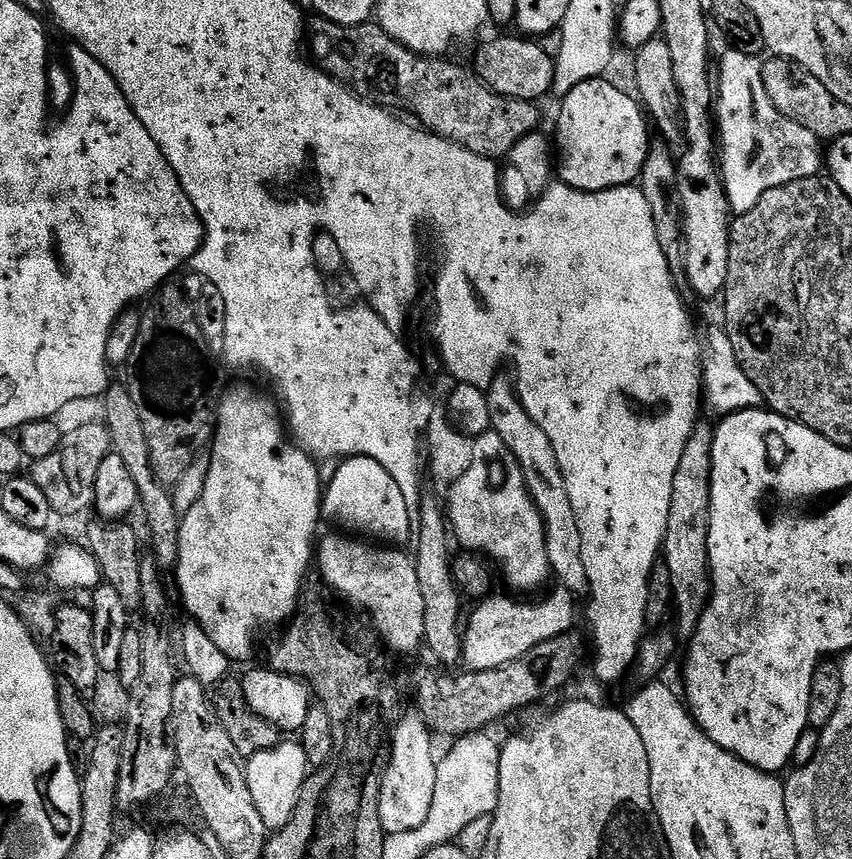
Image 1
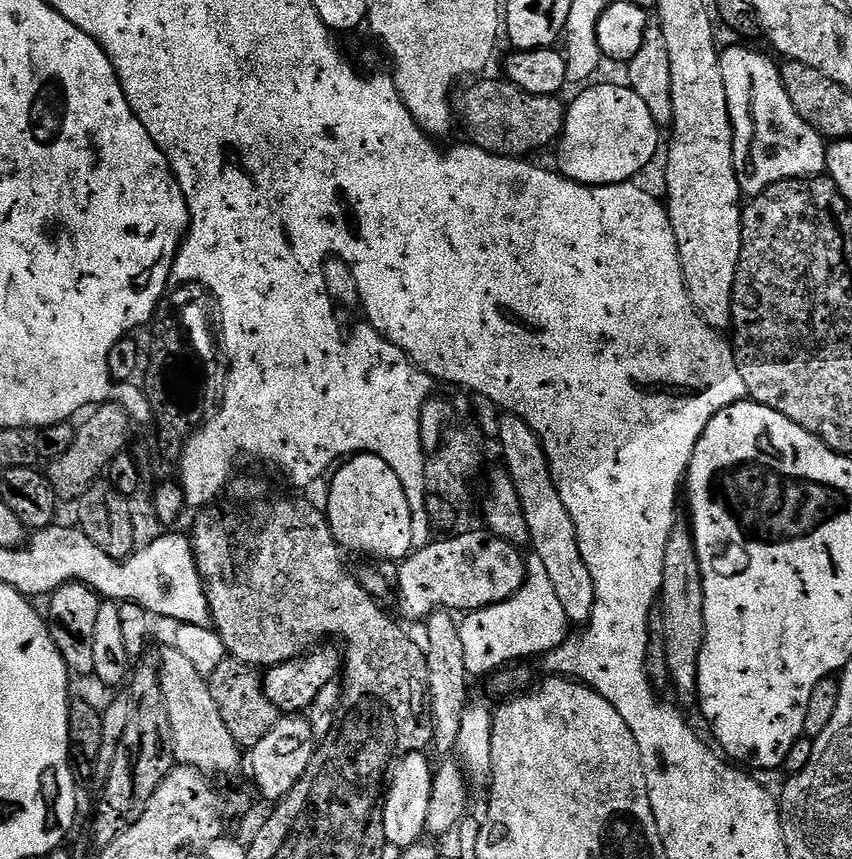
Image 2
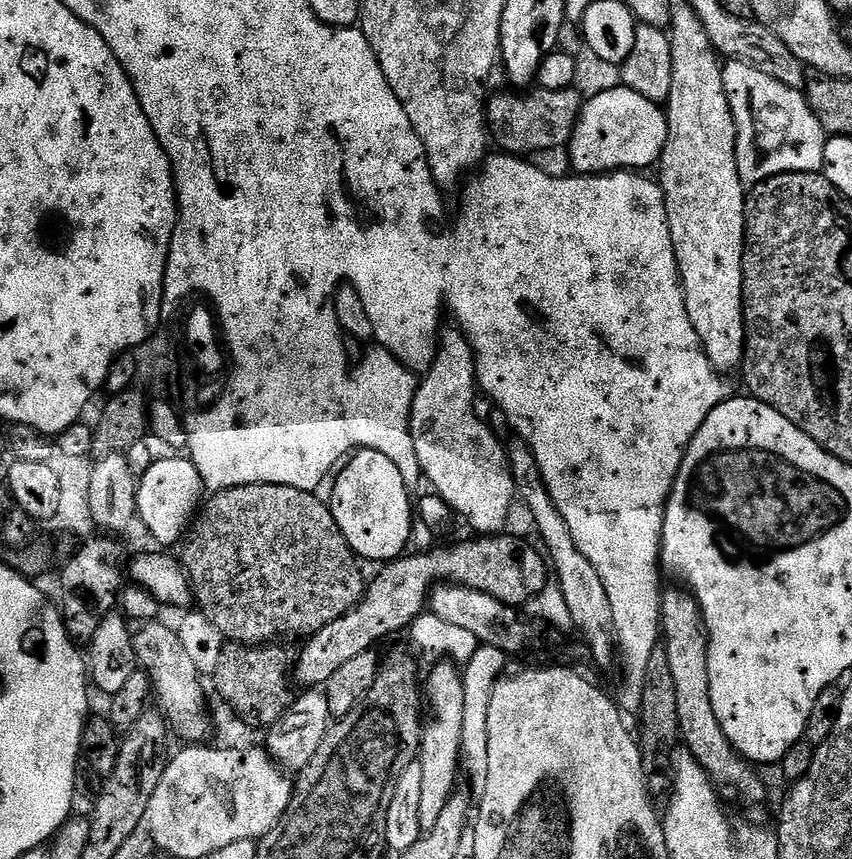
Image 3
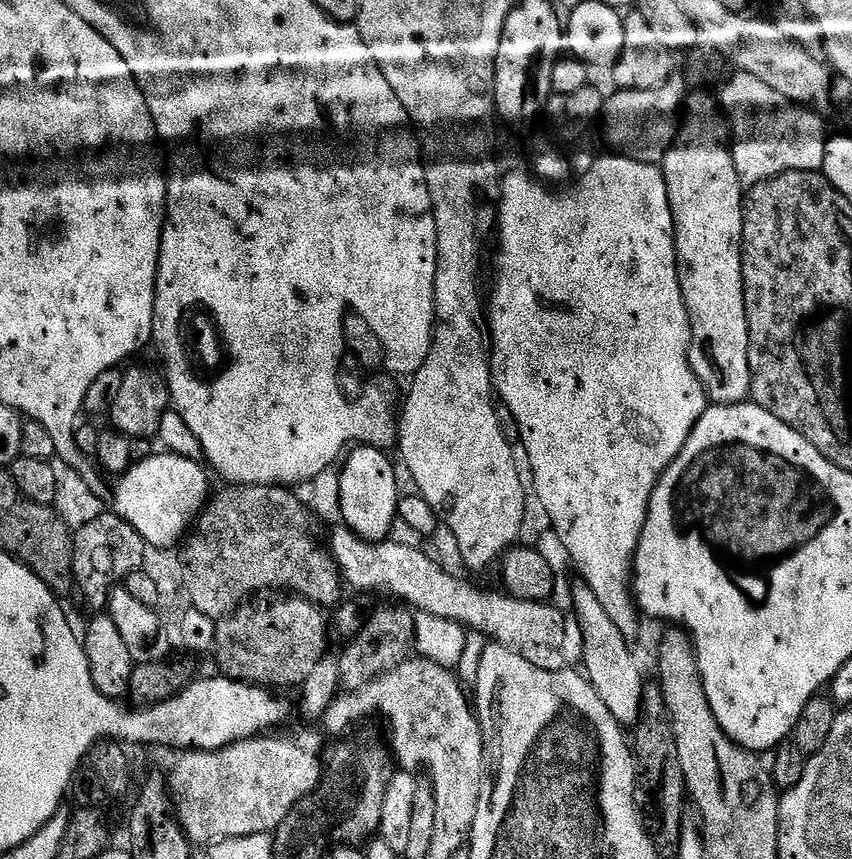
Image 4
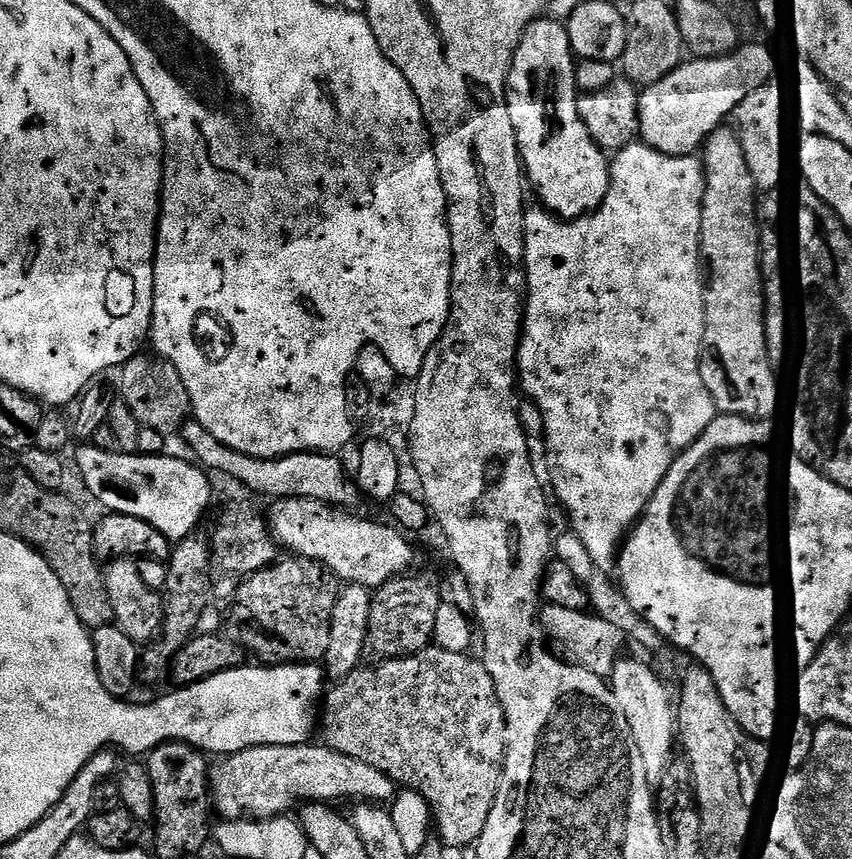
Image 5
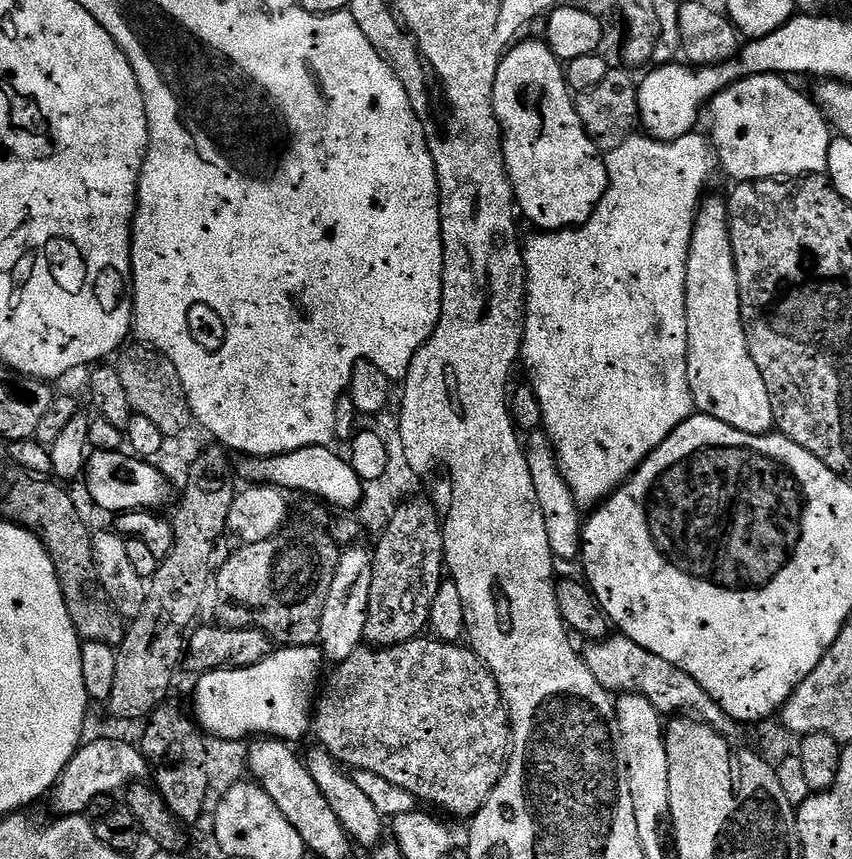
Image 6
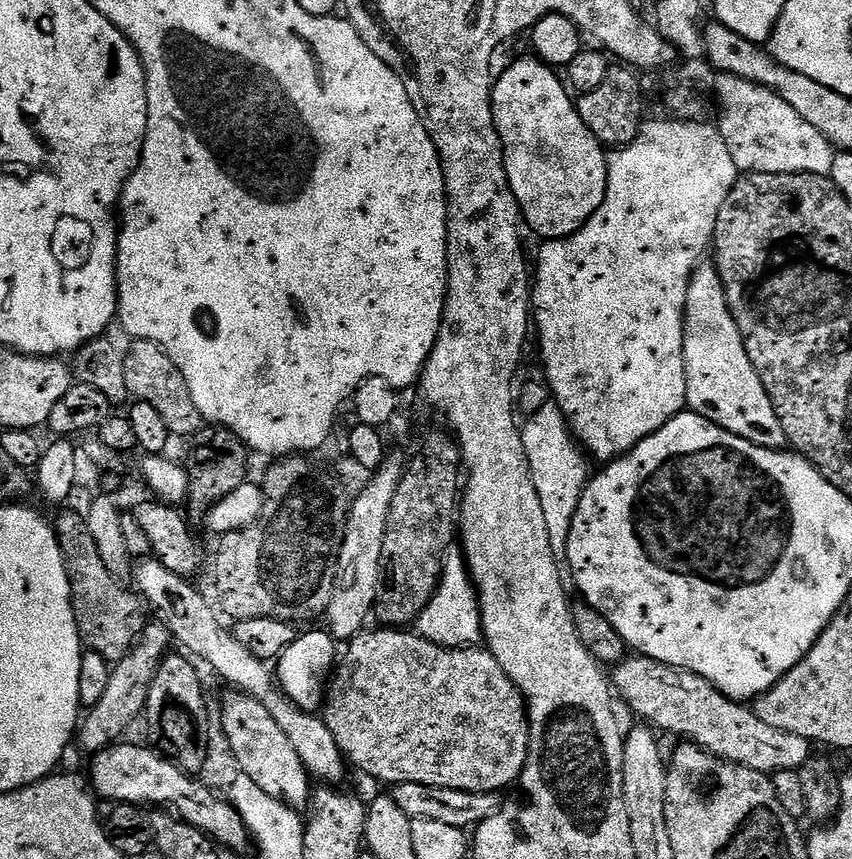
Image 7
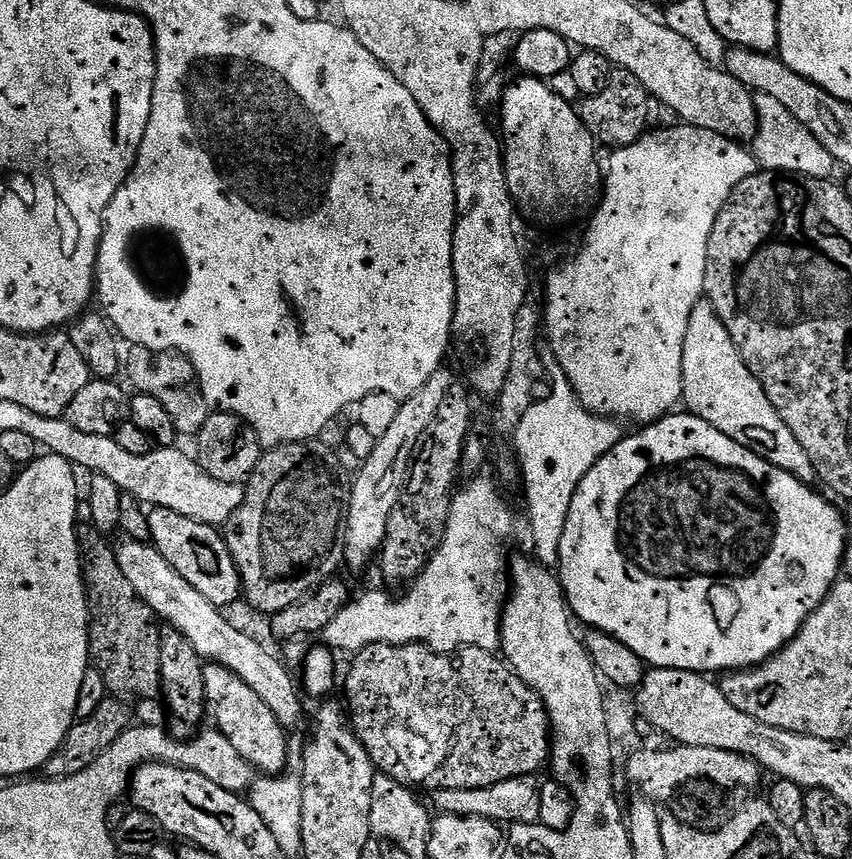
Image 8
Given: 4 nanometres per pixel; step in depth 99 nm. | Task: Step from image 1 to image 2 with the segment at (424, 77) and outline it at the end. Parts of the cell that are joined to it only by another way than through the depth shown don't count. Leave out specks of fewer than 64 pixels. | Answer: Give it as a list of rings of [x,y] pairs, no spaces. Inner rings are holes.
[[[507,78],[484,79],[469,83],[469,88],[458,96],[458,120],[464,123],[468,135],[465,137],[471,143],[495,156],[528,158],[531,152],[559,141],[566,108],[557,97],[526,94],[526,90],[514,86]]]

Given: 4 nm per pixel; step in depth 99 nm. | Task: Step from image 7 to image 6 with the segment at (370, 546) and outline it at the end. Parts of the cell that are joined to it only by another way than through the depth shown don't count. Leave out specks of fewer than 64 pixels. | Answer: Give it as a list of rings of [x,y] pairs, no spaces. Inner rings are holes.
[[[350,546],[341,551],[336,564],[334,582],[330,582],[330,594],[326,598],[326,610],[322,610],[322,626],[319,643],[329,661],[339,662],[350,658],[365,643],[364,631],[370,606],[370,582],[372,581],[372,552],[361,546]]]

